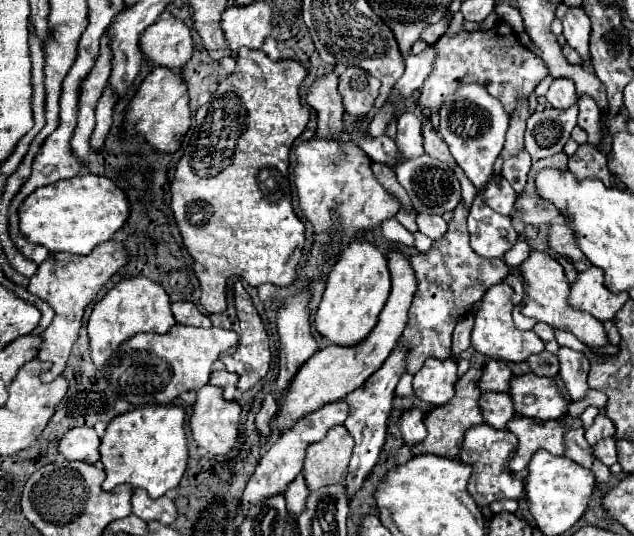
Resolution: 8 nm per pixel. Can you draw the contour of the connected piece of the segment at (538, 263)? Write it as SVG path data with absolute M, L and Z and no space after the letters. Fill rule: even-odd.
M532 250L528 260L524 260L520 264L520 274L528 282L528 300L524 302L524 308L522 308L524 316L534 318L538 322L546 322L546 324L550 324L554 328L572 332L580 342L584 342L590 348L606 348L606 346L610 346L610 340L608 340L608 334L606 334L602 322L598 322L590 314L582 314L582 312L574 310L568 304L570 282L568 282L566 274L564 274L564 268L548 252Z

